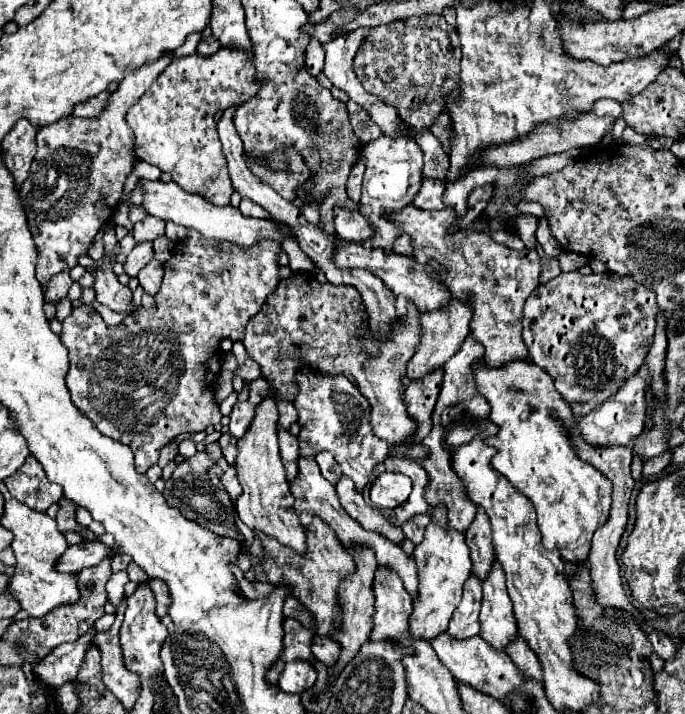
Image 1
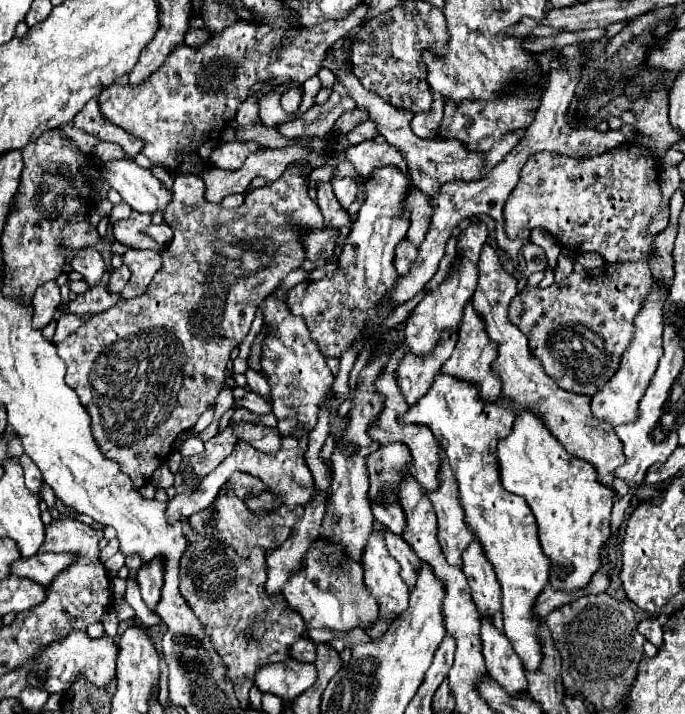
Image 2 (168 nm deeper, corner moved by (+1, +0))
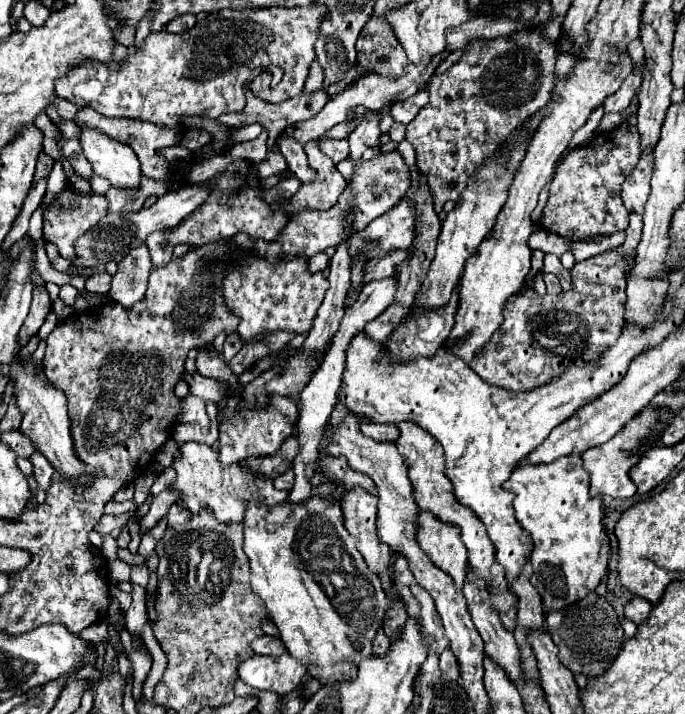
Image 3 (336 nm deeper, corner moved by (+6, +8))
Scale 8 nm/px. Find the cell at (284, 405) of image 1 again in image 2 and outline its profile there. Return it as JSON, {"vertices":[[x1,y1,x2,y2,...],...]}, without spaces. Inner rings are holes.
{"vertices":[[235,387,233,389,233,399,235,399,235,403,233,403,235,409,243,407,243,409,255,413,255,415,267,415,267,413,271,413,271,401,265,401,263,397,255,395,253,391,243,391,243,389]]}

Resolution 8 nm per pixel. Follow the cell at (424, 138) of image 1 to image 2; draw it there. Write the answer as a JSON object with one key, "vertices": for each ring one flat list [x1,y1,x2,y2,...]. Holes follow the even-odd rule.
{"vertices":[[329,55,325,57,323,61,323,67,331,69,335,75,341,77,343,85,349,89,349,95,355,99,357,107,363,107,369,111,369,117,371,121,377,123,377,129,379,133,387,139,387,143,391,143,393,147,397,147,401,151,401,155,405,157,407,161,407,167,409,167,409,175,411,175,411,181,415,183,415,187,419,191,423,191,425,195,435,195,439,191,439,185,447,183,447,181,475,181,475,179,481,179,489,173,491,167,495,167,499,161,503,161,503,157,519,143,519,139,523,137,525,131,515,131,515,133,507,133,501,141,497,141,493,145,493,149,489,153,469,153,465,149,465,145,461,141,455,141,455,139,419,139,411,127,409,127,409,121,413,117,411,111,399,111,397,107,391,107,387,101,383,101,379,95,363,89,361,81,351,73,351,67,347,63,335,63,333,59,329,59]]}

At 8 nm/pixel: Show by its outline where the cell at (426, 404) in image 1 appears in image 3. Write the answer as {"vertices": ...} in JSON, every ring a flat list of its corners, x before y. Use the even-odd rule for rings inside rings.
{"vertices":[[458,289,454,299,442,311,430,311,430,315,418,315,418,319,406,319,398,331,388,339,390,359,396,363,408,363,416,357,434,357,454,327,454,315,458,309]]}

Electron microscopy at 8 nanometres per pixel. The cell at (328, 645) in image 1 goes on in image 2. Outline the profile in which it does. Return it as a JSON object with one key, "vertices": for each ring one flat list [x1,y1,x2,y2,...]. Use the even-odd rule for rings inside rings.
{"vertices":[[297,639,291,647,289,647,289,657,303,661,303,663,313,663,317,655,317,647,311,639]]}

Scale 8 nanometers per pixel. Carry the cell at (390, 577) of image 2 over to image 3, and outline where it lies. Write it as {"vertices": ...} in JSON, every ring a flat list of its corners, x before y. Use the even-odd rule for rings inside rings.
{"vertices":[[356,487,346,491,342,499,344,525,354,537,358,551,362,553,368,569,376,575,388,573,392,549,378,539,378,499,368,491]]}

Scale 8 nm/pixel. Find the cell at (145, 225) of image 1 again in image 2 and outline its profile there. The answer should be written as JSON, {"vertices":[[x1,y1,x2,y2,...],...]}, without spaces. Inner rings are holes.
{"vertices":[[131,211,131,215,127,219,111,223,113,225,113,237,119,239,121,243,125,243,131,249,141,249,141,247,145,247,145,249,155,249,157,247,159,249,159,245,151,237,141,233,141,229,147,227,149,223,151,223,149,215]]}

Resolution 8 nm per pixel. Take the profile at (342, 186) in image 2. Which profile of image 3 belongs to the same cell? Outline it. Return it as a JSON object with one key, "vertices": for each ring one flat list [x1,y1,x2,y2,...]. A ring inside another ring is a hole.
{"vertices":[[308,143,304,151,308,155,310,167,316,169,318,177,312,183,302,183,298,193,292,197,292,213,302,209,328,209,346,189,346,181,330,157,326,157,314,143]]}

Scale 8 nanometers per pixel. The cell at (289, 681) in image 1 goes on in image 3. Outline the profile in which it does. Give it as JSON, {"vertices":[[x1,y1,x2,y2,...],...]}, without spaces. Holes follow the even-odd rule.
{"vertices":[[254,655,246,659,242,667,238,667,238,675,250,687,286,695,302,683,306,665,302,665,302,661,294,659,292,655]]}

